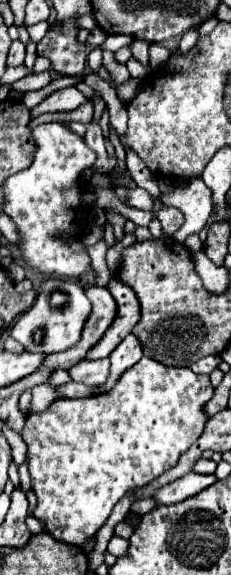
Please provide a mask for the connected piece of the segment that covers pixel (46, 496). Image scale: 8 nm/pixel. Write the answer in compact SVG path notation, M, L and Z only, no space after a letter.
M142 358L138 364L134 364L132 368L128 368L116 382L116 386L106 392L106 394L98 394L98 396L90 396L90 398L58 398L56 402L52 402L44 412L32 412L26 416L26 424L22 430L21 436L27 445L29 473L31 477L31 487L37 498L37 506L33 516L40 520L50 534L56 540L64 540L66 544L76 544L82 546L86 542L86 538L94 536L106 522L106 518L110 516L114 504L126 494L126 490L134 488L134 486L146 486L150 484L154 478L158 478L162 472L170 470L178 458L198 440L198 436L202 436L206 422L208 422L208 414L204 412L206 402L214 396L214 386L210 384L210 378L204 374L196 374L190 368L172 368L172 366L164 366L152 358Z

